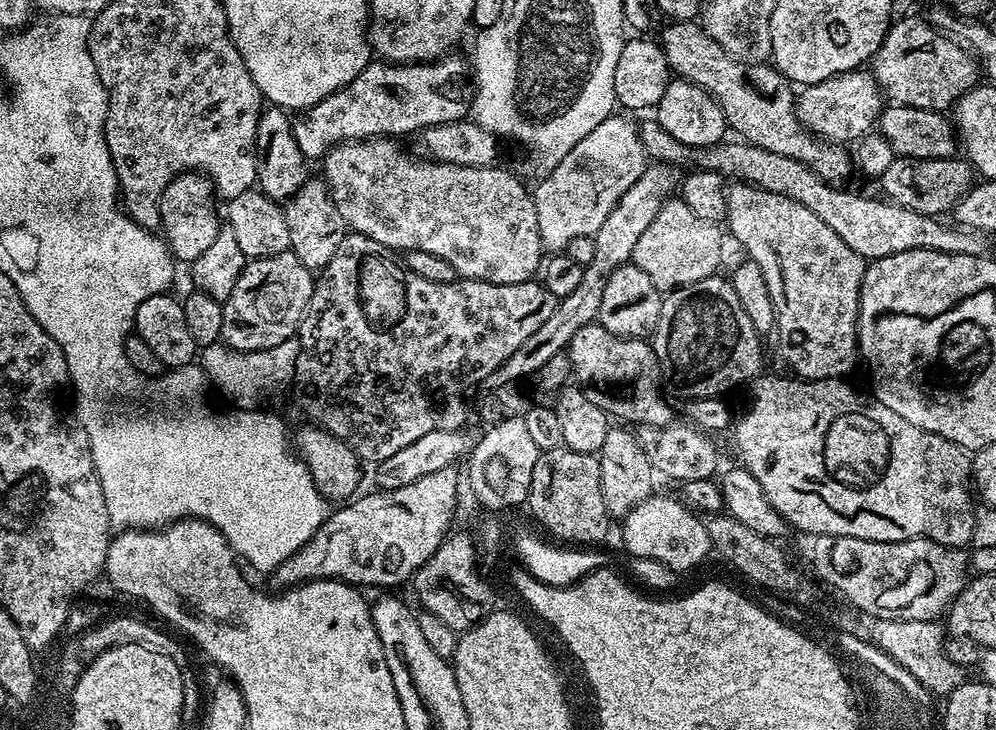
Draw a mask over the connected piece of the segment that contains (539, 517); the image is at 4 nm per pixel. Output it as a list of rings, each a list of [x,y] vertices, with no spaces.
[[[563,446],[541,451],[534,466],[526,508],[550,535],[557,536],[557,541],[568,546],[596,546],[607,534],[610,523],[603,501],[599,455],[582,454]]]

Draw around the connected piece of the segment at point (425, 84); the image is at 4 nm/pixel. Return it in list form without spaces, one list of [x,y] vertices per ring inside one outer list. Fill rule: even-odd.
[[[451,56],[440,57],[433,62],[413,62],[410,64],[394,64],[387,61],[372,60],[363,68],[357,78],[352,79],[346,86],[330,93],[326,98],[312,104],[301,111],[293,119],[292,133],[298,148],[302,150],[305,159],[321,159],[335,144],[348,140],[366,140],[377,138],[398,138],[400,134],[410,134],[417,130],[432,128],[434,125],[449,124],[451,121],[463,119],[462,96],[460,82],[466,72],[466,64]]]

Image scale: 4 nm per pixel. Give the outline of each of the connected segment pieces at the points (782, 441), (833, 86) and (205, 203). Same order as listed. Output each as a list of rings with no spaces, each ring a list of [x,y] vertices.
[[[791,378],[792,380],[760,380],[755,381],[756,389],[752,392],[752,408],[748,408],[744,413],[739,413],[738,419],[733,423],[730,429],[732,435],[732,444],[736,447],[736,452],[740,455],[739,463],[747,468],[748,472],[758,482],[758,486],[762,486],[762,490],[766,494],[766,498],[770,502],[770,506],[774,506],[774,510],[778,510],[778,514],[784,519],[785,525],[797,528],[800,532],[808,532],[809,537],[814,536],[849,536],[850,538],[862,538],[863,540],[873,540],[874,542],[902,542],[914,536],[925,536],[927,540],[933,540],[939,544],[944,544],[947,548],[967,549],[972,542],[972,535],[975,528],[974,501],[968,493],[970,490],[970,456],[965,449],[958,447],[954,442],[950,442],[946,438],[942,438],[938,434],[934,434],[930,430],[922,430],[918,426],[914,426],[910,422],[906,422],[906,418],[902,418],[902,414],[894,414],[894,410],[890,410],[890,406],[886,406],[882,401],[876,399],[875,395],[859,392],[856,388],[851,388],[848,382],[809,382],[799,378]]]
[[[871,71],[843,72],[800,88],[795,97],[796,119],[803,127],[829,142],[856,142],[877,121],[882,111],[880,100],[882,101],[882,93],[873,80]]]
[[[189,170],[173,178],[170,186],[160,195],[160,228],[169,251],[177,261],[191,262],[218,238],[222,227],[222,216],[216,213],[218,197],[207,176]]]

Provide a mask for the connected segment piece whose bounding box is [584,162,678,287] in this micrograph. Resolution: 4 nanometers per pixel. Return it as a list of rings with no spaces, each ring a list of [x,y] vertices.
[[[649,163],[638,180],[618,198],[610,214],[606,214],[606,222],[602,222],[595,236],[591,237],[592,257],[584,264],[584,274],[590,276],[590,280],[596,280],[604,287],[606,278],[614,269],[632,260],[632,251],[638,238],[642,238],[646,226],[650,226],[665,200],[677,191],[678,176],[672,172],[675,171],[665,163]]]

